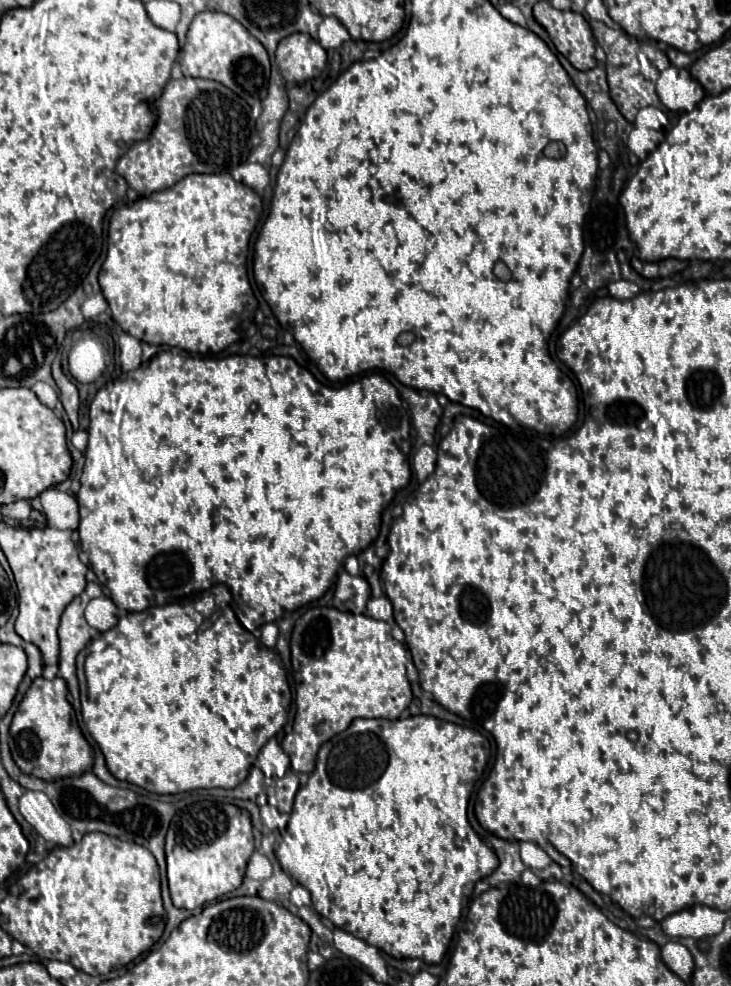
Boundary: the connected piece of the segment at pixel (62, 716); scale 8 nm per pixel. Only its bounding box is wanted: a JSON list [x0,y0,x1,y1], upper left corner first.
[8,676,94,780]

